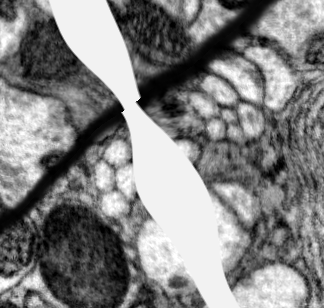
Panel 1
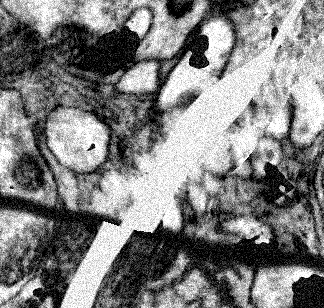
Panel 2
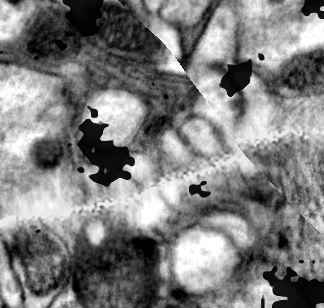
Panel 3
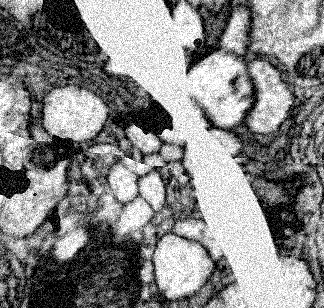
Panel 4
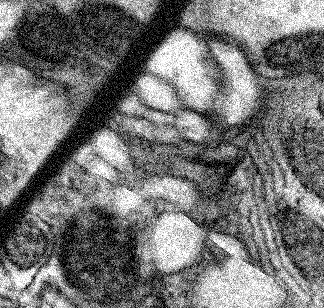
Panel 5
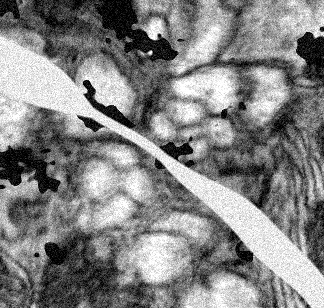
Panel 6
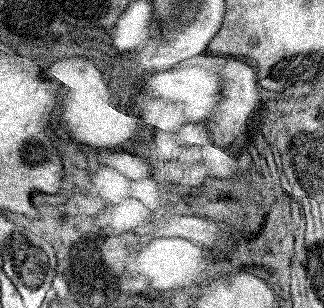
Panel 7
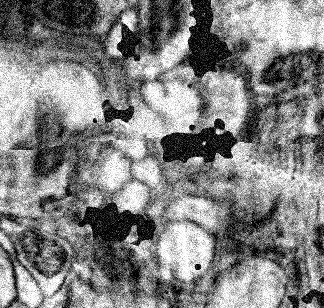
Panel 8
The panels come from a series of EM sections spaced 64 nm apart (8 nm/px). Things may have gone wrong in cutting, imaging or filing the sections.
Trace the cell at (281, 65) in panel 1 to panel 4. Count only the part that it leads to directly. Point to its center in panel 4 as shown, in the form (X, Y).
(275, 97)

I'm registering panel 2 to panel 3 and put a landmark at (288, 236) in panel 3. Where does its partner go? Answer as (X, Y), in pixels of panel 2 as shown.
(301, 236)

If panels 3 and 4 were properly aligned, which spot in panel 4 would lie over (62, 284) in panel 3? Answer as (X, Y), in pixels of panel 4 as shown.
(16, 306)

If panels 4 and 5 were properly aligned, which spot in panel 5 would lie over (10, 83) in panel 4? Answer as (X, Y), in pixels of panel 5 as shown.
(50, 90)

